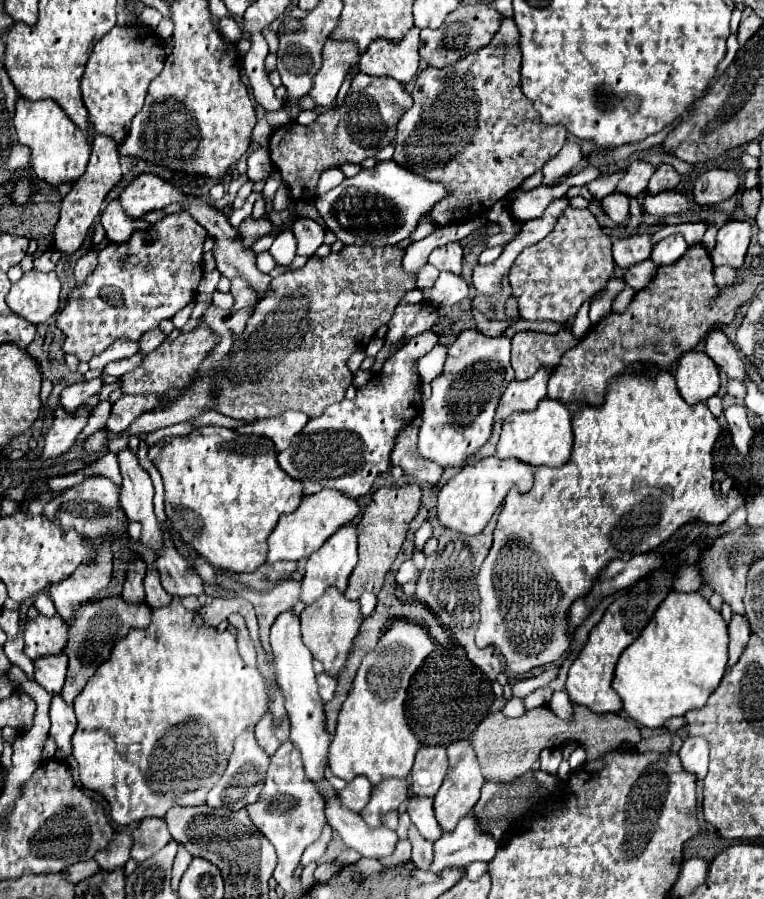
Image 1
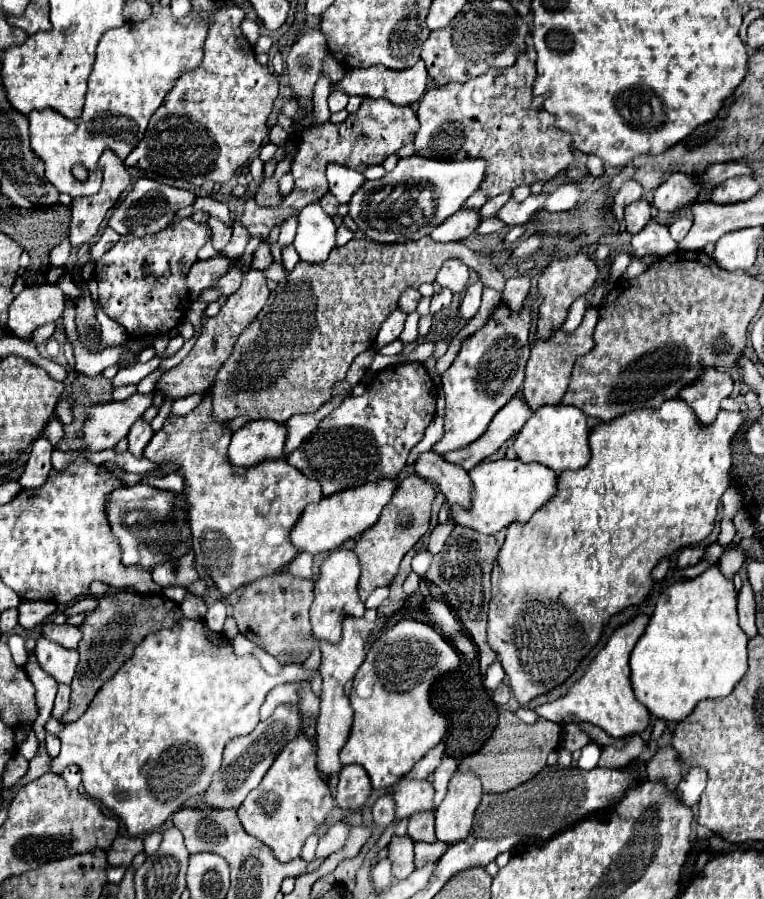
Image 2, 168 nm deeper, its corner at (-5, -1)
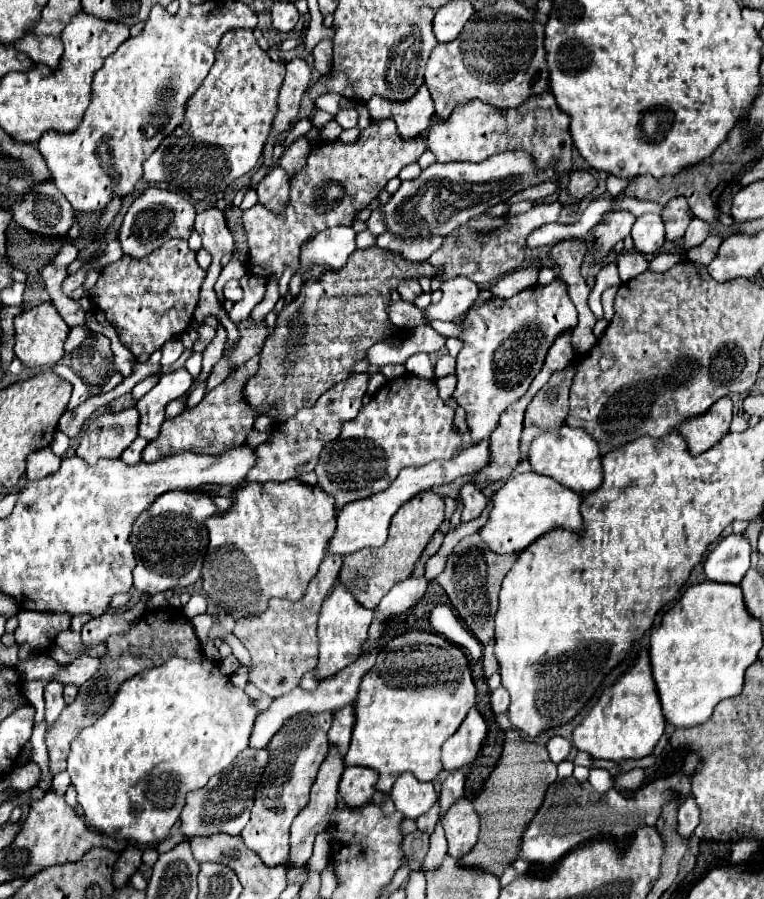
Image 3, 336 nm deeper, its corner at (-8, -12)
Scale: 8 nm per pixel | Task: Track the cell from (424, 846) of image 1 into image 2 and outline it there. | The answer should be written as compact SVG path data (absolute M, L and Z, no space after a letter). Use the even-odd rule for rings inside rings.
M412 814L408 824L408 836L418 842L436 842L434 834L434 814Z

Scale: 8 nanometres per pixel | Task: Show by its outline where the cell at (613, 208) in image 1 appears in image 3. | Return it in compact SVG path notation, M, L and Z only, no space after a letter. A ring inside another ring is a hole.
M641 215L637 217L631 237L635 249L643 255L657 255L665 243L665 227L661 215Z

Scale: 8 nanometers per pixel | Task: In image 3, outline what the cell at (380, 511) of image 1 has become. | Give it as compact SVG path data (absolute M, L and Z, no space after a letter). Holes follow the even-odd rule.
M433 491L419 493L419 497L413 497L411 501L407 501L407 505L403 505L403 509L399 509L395 513L395 517L391 521L391 529L389 529L389 539L385 541L385 545L381 549L363 549L353 555L345 555L343 569L339 573L339 583L347 585L347 589L351 589L351 595L355 597L355 601L359 605L363 605L367 609L375 609L379 605L381 597L395 583L407 579L413 573L417 559L421 557L425 545L429 543L433 533L439 529L443 519L445 519L443 499ZM355 579L363 579L365 589L359 589Z

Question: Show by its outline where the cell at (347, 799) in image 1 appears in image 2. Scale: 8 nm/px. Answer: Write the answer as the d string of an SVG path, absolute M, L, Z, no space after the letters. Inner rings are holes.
M342 766L336 786L336 806L348 812L358 812L370 798L372 784L362 766Z

